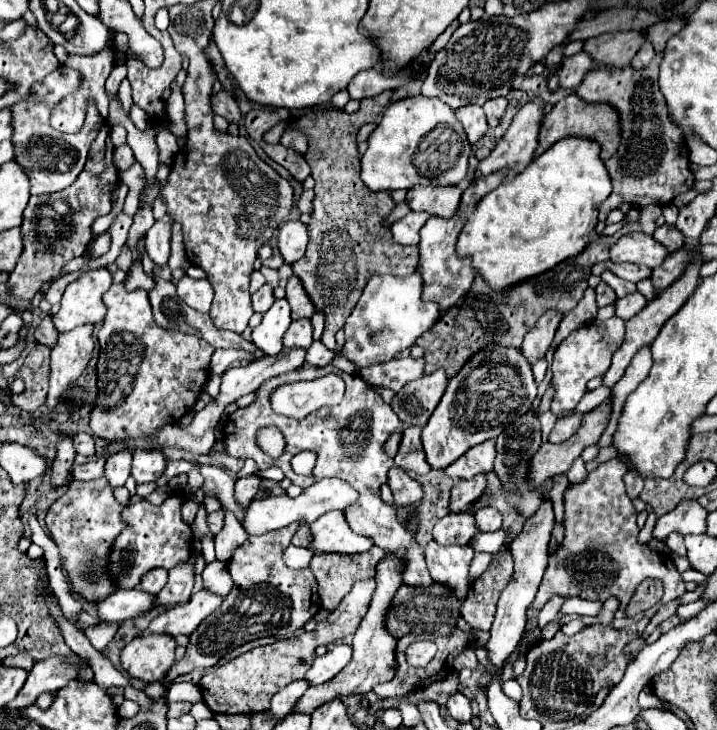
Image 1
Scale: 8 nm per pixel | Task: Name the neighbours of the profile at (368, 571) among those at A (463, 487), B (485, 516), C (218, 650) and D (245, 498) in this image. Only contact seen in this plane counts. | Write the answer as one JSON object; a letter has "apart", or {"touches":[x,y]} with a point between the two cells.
{"A":"apart","B":"apart","C":{"touches":[317,586]},"D":"apart"}

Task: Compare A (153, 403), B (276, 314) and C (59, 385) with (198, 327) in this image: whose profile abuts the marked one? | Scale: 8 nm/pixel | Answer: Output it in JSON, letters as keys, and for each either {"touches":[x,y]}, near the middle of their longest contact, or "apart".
{"A":{"touches":[175,329]},"B":{"touches":[256,347]},"C":"apart"}

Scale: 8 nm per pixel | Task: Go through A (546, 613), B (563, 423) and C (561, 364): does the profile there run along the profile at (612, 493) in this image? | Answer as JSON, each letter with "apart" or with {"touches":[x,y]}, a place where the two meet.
{"A":{"touches":[549,601]},"B":"apart","C":"apart"}

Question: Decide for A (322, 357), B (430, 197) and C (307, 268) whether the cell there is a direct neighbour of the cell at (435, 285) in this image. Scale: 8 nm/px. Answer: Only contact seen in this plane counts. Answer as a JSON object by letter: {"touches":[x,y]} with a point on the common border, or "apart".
{"A":"apart","B":{"touches":[451,216]},"C":{"touches":[417,258]}}

